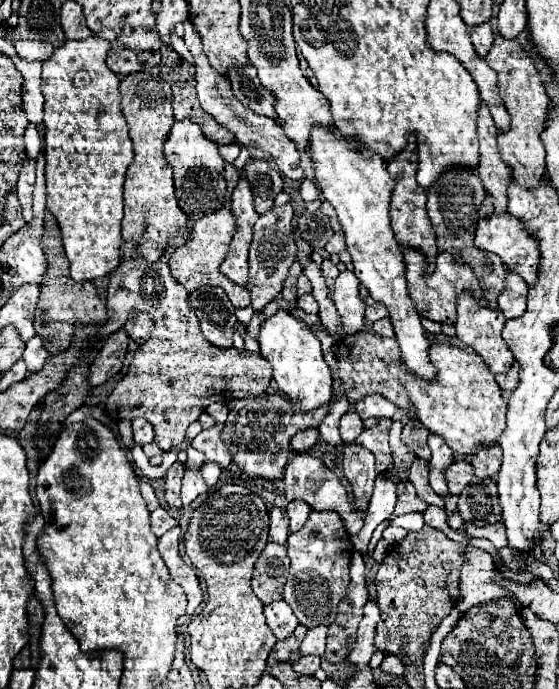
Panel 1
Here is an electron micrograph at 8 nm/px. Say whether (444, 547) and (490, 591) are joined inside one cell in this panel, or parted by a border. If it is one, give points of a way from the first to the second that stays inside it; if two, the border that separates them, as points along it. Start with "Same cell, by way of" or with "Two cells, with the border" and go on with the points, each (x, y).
Two cells, with the border (455, 606), (456, 602), (459, 600), (460, 597), (460, 568), (463, 564), (463, 553), (466, 551), (467, 546)

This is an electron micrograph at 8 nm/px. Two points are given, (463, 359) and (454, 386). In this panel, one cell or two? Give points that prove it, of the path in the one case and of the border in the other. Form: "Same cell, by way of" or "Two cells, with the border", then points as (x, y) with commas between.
Same cell, by way of (457, 372)

